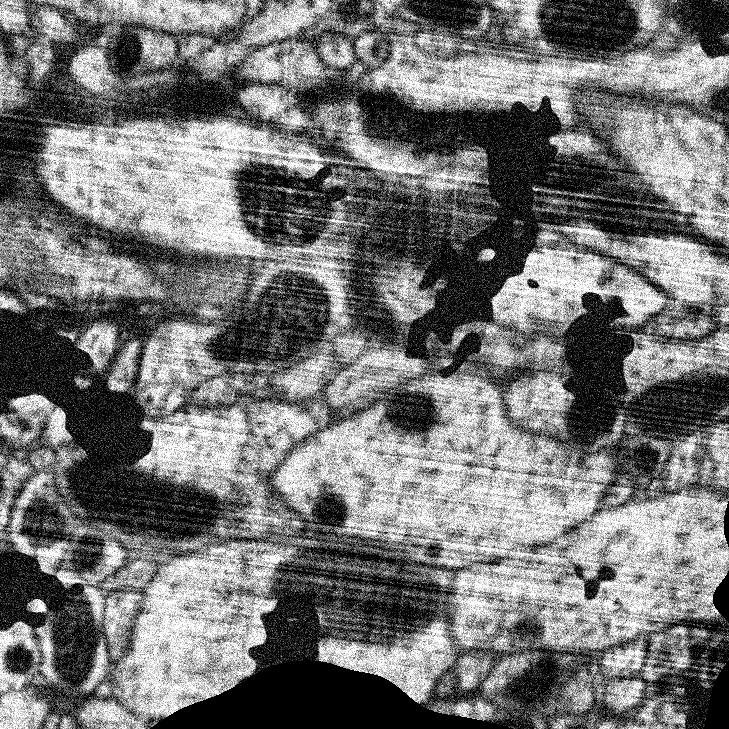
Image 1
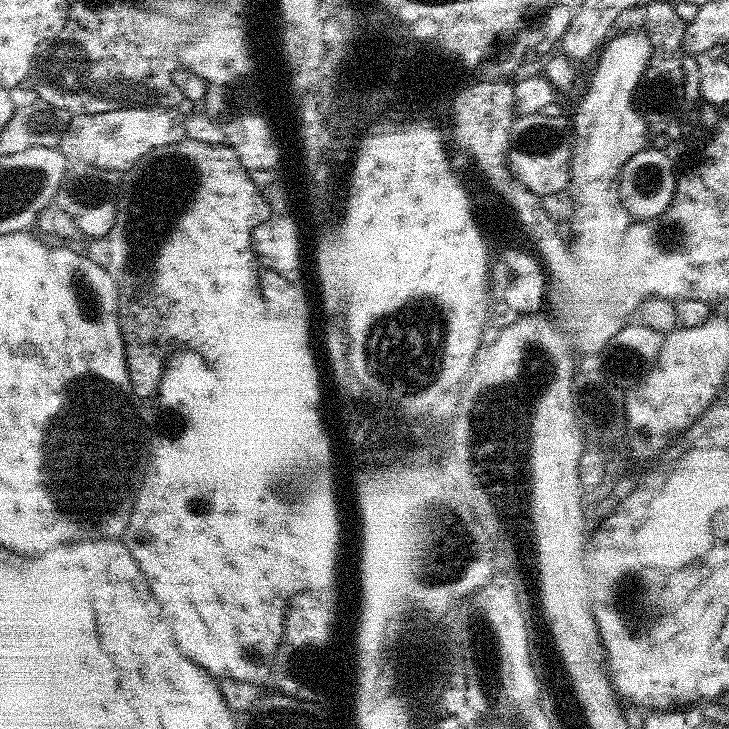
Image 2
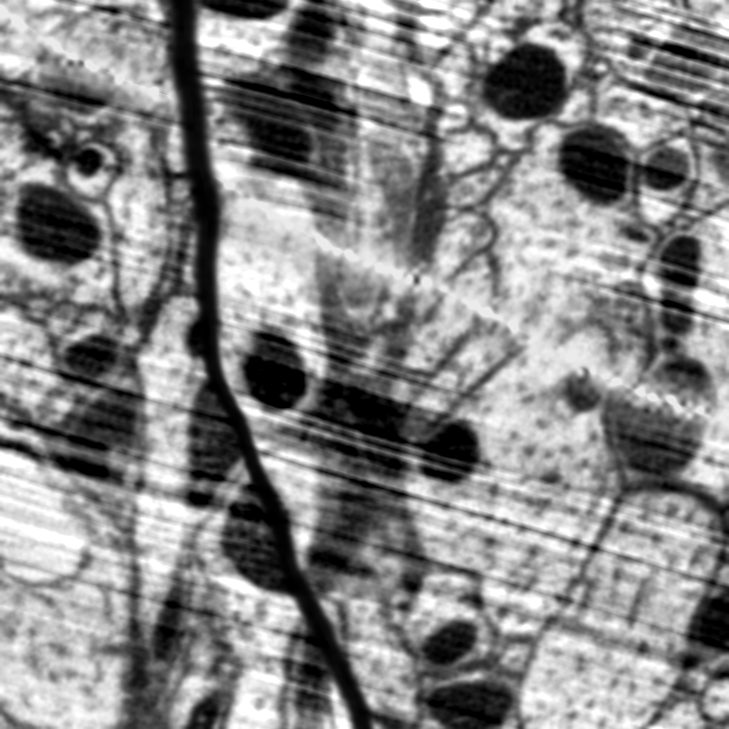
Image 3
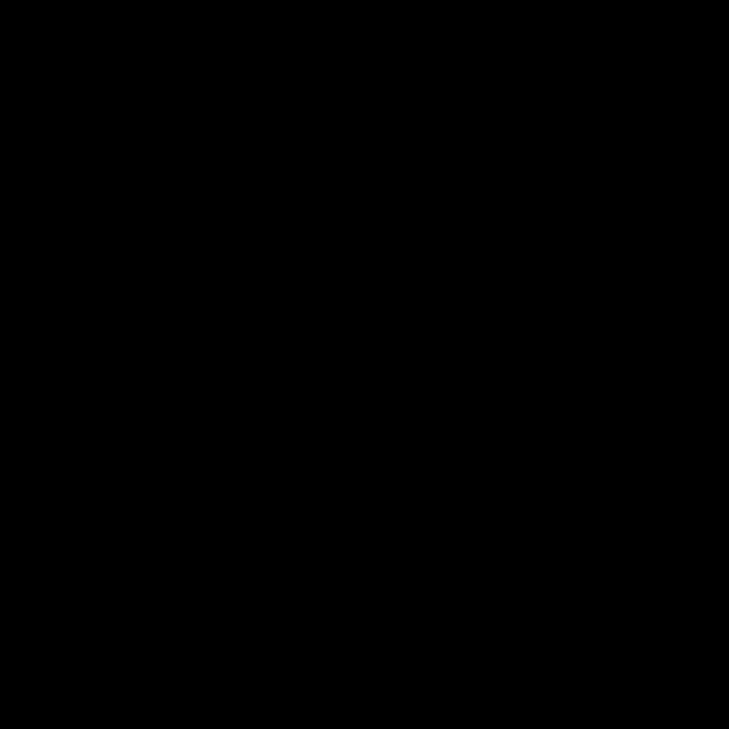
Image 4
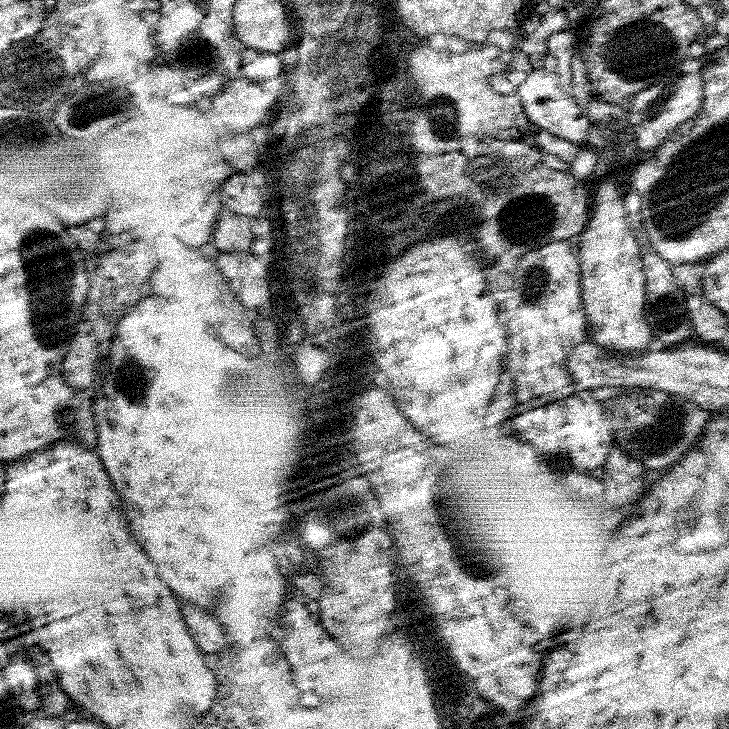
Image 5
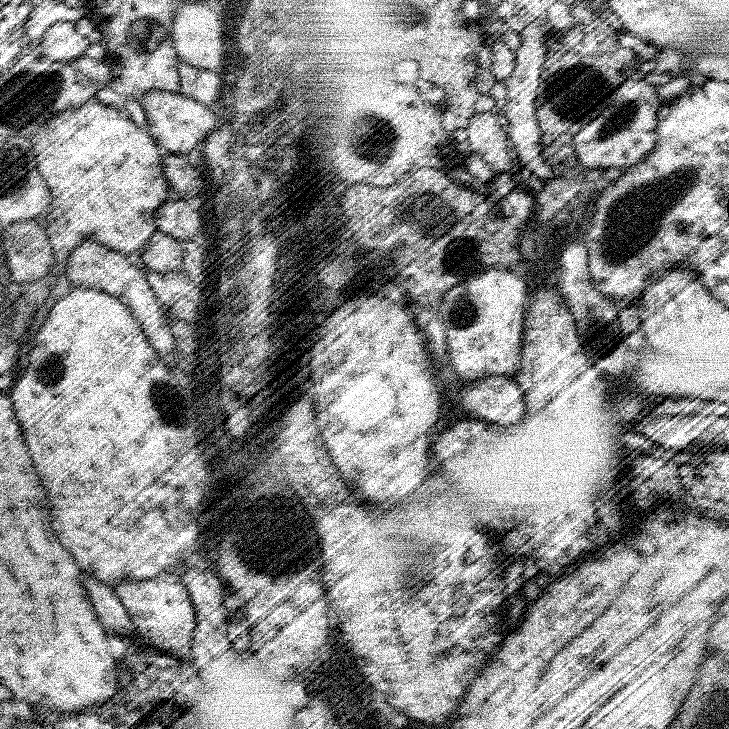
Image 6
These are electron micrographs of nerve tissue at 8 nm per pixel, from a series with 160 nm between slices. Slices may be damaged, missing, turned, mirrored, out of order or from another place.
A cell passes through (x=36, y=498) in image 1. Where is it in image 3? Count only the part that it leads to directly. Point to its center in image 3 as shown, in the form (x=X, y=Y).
(x=639, y=118)

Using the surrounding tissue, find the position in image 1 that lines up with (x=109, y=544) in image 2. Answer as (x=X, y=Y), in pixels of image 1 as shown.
(x=435, y=590)

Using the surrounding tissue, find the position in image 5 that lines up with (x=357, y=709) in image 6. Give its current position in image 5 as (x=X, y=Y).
(x=431, y=677)

